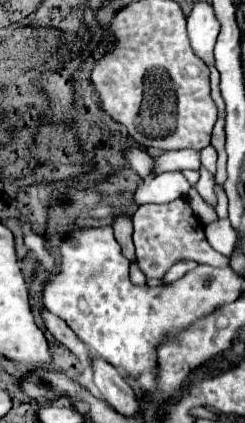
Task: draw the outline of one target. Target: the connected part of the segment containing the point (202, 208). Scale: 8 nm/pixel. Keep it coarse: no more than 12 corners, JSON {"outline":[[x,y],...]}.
{"outline":[[196,190],[188,192],[196,218],[210,224],[218,218],[214,208],[200,198]]}

